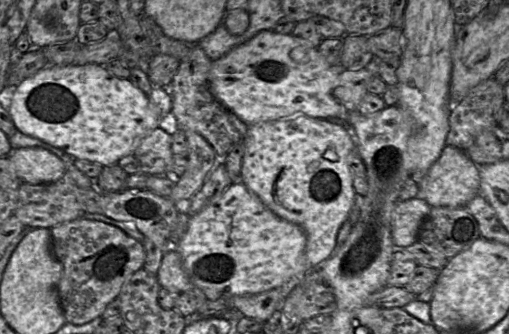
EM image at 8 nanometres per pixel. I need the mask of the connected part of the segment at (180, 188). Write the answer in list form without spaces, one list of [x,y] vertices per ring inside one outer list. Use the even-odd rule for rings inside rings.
[[[184,131],[188,143],[188,166],[184,174],[179,177],[168,172],[166,177],[176,183],[168,198],[170,198],[180,211],[187,214],[189,201],[200,189],[210,173],[219,164],[225,162],[221,159],[209,142],[194,131]]]

